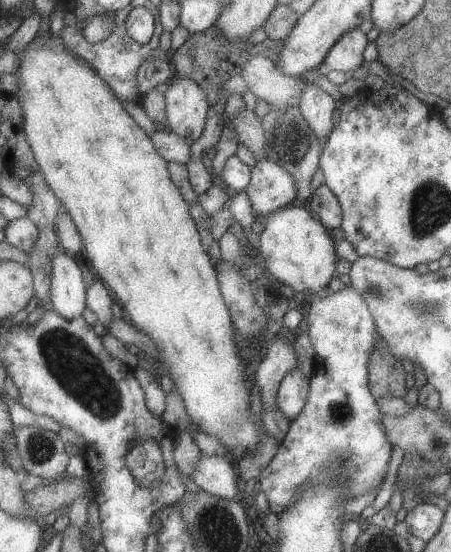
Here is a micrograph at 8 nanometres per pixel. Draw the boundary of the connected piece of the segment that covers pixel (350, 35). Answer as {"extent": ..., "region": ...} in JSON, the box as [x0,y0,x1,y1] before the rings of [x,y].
{"extent":[317,28,369,76],"region":[[[360,28],[349,30],[339,38],[339,42],[328,50],[325,60],[317,67],[320,74],[327,76],[331,71],[353,72],[366,63],[363,52],[369,44],[367,35]]]}

